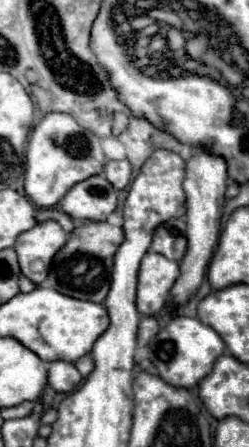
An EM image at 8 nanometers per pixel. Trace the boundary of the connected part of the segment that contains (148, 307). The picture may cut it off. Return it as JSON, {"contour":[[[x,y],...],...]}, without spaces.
{"contour":[[[148,251],[142,259],[138,273],[138,297],[136,307],[142,315],[156,315],[170,299],[170,289],[180,277],[180,267],[154,251]]]}

